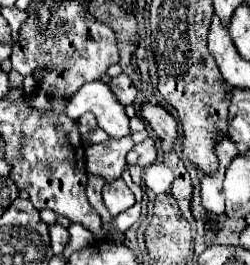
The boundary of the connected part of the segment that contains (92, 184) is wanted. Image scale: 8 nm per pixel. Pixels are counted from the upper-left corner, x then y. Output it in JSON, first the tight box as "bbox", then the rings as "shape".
{"bbox":[87,174,113,222],"shape":[[[89,174],[89,180],[87,180],[87,198],[93,204],[93,208],[101,214],[101,218],[105,222],[109,222],[113,216],[105,210],[105,204],[103,204],[103,198],[101,198],[103,186],[105,186],[105,180],[101,180],[97,174]]]}

